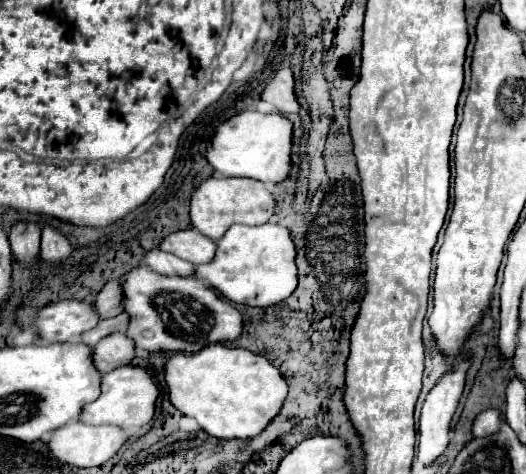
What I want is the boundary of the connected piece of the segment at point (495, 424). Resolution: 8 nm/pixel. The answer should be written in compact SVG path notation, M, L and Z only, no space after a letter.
M484 410L482 414L476 416L472 432L474 432L476 438L480 438L480 436L492 436L492 434L496 434L500 430L500 424L502 424L500 410Z

